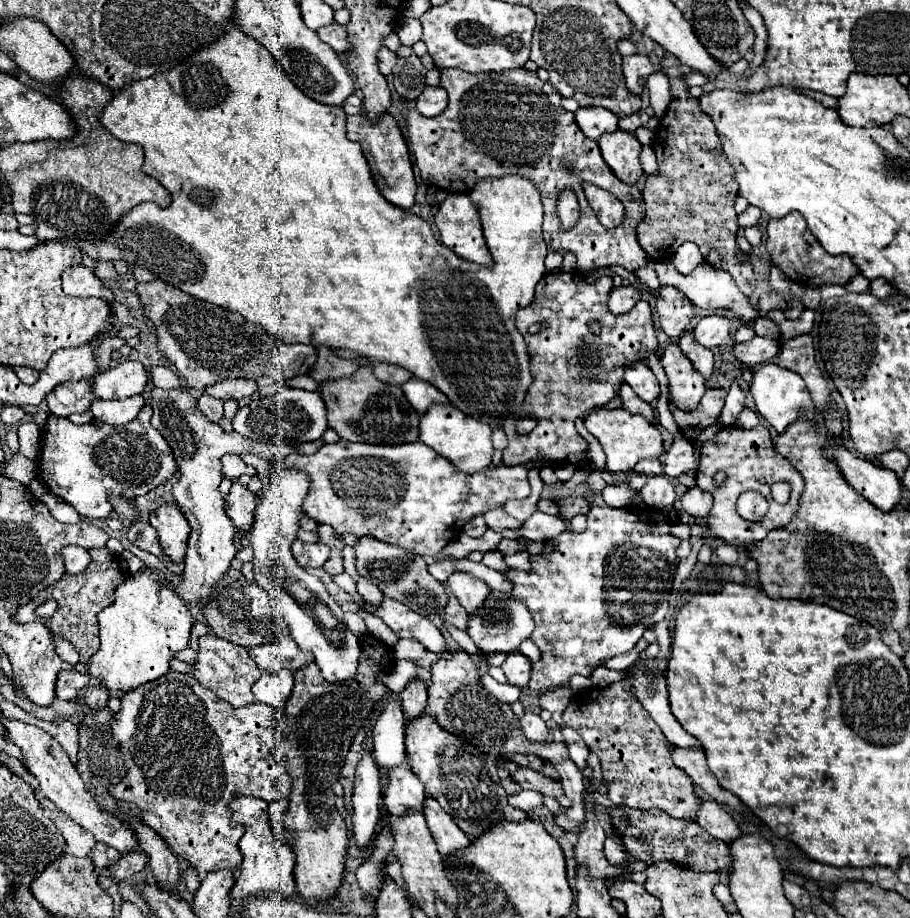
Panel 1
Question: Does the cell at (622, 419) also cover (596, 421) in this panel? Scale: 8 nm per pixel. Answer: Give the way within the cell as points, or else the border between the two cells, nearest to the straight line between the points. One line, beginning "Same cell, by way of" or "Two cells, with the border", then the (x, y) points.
Same cell, by way of (608, 414)

